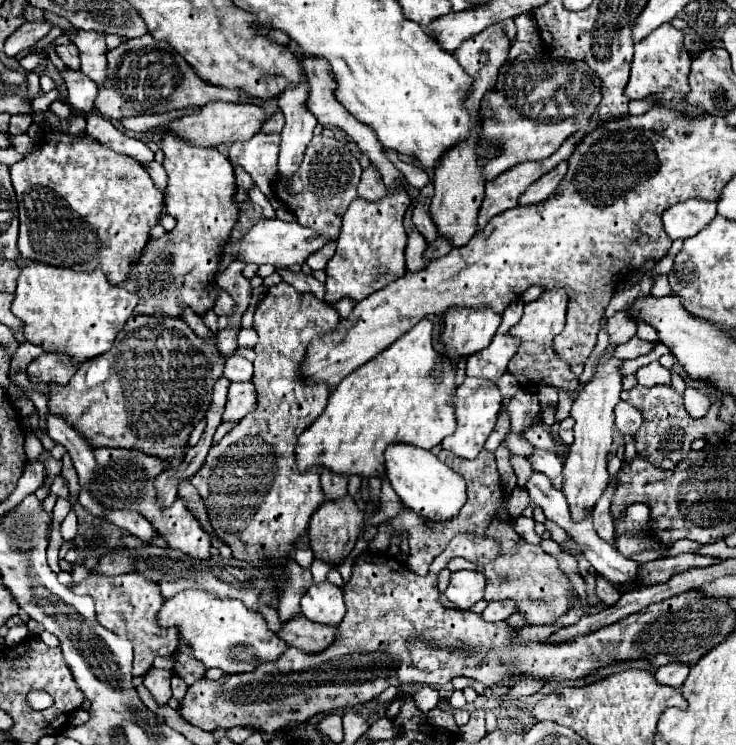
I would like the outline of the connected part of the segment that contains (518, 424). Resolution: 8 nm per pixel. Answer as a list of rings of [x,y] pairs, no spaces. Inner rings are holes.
[[[518,389],[518,393],[508,401],[506,411],[510,415],[512,431],[522,437],[522,431],[526,427],[530,427],[532,421],[538,419],[540,405],[538,405],[538,399],[536,399],[534,393],[528,393],[524,389]]]

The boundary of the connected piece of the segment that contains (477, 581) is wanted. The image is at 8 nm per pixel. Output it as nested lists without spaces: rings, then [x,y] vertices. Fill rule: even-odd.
[[[456,571],[450,577],[450,585],[446,589],[446,597],[458,609],[470,609],[484,597],[486,579],[482,573],[476,571]]]

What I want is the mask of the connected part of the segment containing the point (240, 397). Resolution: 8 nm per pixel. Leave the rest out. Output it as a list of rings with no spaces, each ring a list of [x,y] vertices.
[[[252,381],[230,383],[228,401],[222,415],[222,423],[238,423],[242,417],[256,409],[256,389]]]

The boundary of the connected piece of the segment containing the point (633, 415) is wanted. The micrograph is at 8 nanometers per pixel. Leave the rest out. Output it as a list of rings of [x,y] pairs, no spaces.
[[[620,401],[620,405],[616,405],[614,413],[616,413],[616,429],[620,433],[632,433],[634,435],[638,431],[638,427],[642,425],[642,421],[644,421],[642,413],[638,409],[630,407],[624,401]]]

